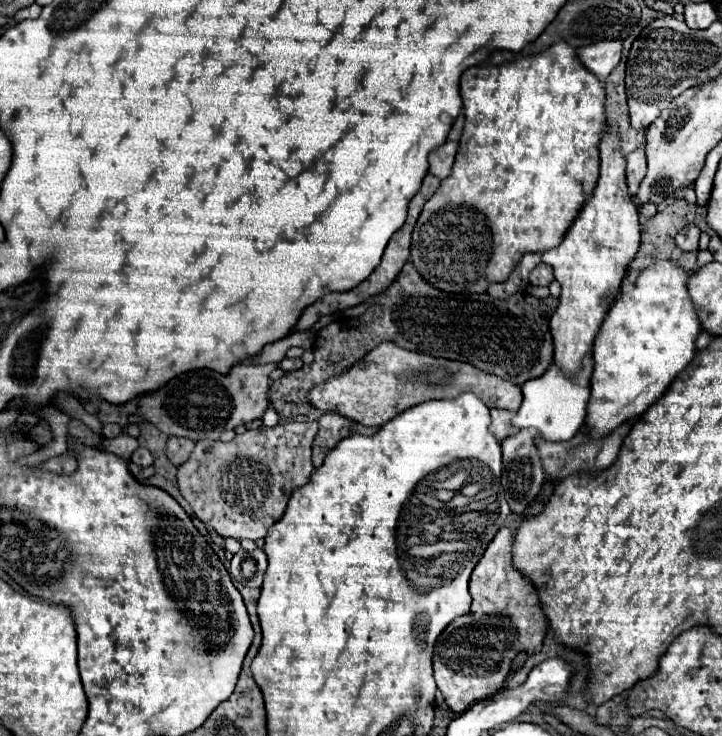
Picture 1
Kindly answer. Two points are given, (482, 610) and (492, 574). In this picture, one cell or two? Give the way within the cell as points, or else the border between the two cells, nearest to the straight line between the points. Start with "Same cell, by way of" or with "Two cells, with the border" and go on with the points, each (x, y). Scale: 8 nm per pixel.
Same cell, by way of (492, 609)

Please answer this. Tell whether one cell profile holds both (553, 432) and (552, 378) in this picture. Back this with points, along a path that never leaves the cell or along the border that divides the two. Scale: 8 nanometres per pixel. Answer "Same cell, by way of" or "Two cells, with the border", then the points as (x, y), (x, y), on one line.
Same cell, by way of (557, 405)

